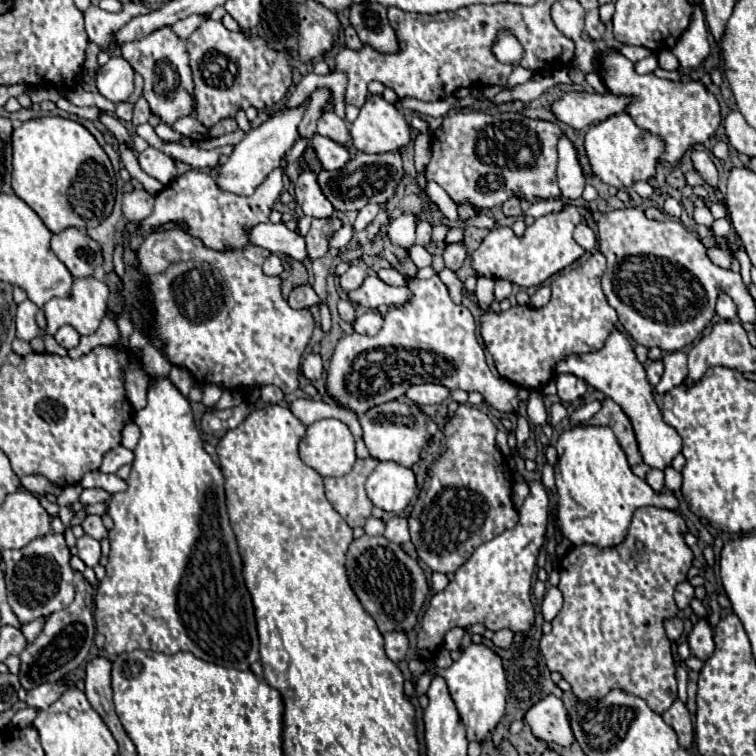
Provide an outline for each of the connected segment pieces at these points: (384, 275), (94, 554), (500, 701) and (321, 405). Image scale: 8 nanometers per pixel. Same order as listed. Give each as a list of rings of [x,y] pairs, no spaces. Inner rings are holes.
[[[388,267],[388,269],[380,269],[380,271],[378,271],[378,277],[380,277],[384,283],[388,283],[388,285],[394,285],[394,287],[406,285],[406,279],[404,279],[404,275],[402,275],[400,271],[392,269],[392,267]]]
[[[82,535],[76,541],[76,549],[78,549],[78,557],[88,565],[94,567],[100,561],[100,541],[92,539],[90,535]]]
[[[470,645],[464,649],[458,661],[454,661],[448,669],[438,668],[433,662],[429,662],[425,673],[433,672],[446,679],[448,693],[458,709],[458,715],[466,727],[466,739],[468,741],[484,741],[486,735],[498,725],[498,721],[504,715],[506,705],[506,675],[500,657],[490,651],[486,645]]]
[[[296,399],[290,405],[290,409],[304,425],[312,425],[314,421],[324,419],[324,417],[334,417],[346,423],[354,437],[362,437],[362,427],[354,411],[348,411],[348,409],[342,409],[338,405],[330,405],[324,401],[310,401],[310,399]]]

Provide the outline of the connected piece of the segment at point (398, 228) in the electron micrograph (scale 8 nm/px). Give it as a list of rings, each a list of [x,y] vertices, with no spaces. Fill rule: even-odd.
[[[404,213],[398,219],[392,219],[388,225],[390,243],[396,247],[412,247],[416,243],[416,215]]]

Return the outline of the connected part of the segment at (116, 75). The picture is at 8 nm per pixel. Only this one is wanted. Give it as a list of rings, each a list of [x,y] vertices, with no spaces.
[[[110,57],[110,61],[96,73],[96,87],[112,103],[122,103],[132,95],[134,69],[124,57]]]

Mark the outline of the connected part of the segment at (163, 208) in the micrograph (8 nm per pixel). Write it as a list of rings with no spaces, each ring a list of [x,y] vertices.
[[[276,167],[276,171],[272,171],[272,175],[264,179],[264,183],[260,183],[254,195],[242,197],[242,195],[234,195],[234,193],[226,193],[218,189],[214,177],[210,177],[208,173],[190,169],[182,173],[180,177],[176,177],[170,185],[164,187],[164,191],[156,195],[154,211],[148,219],[142,221],[142,227],[144,231],[150,233],[154,227],[162,223],[182,221],[188,227],[188,233],[202,239],[204,245],[210,249],[222,251],[228,247],[246,247],[248,237],[244,233],[244,227],[252,227],[256,223],[268,221],[270,211],[282,193],[282,175],[284,175],[284,169]]]

